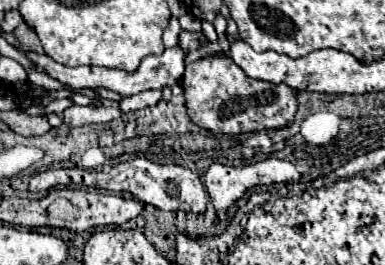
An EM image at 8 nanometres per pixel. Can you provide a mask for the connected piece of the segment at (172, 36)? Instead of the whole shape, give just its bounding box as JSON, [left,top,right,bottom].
[163,18,181,48]

